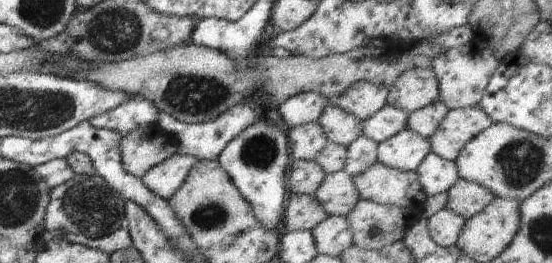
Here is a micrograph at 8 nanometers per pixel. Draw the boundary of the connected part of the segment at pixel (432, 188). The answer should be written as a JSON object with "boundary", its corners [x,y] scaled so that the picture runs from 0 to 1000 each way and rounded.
{"boundary":[[[783,574],[774,586],[752,654],[774,749],[812,730],[833,677],[824,616],[810,612]]]}

